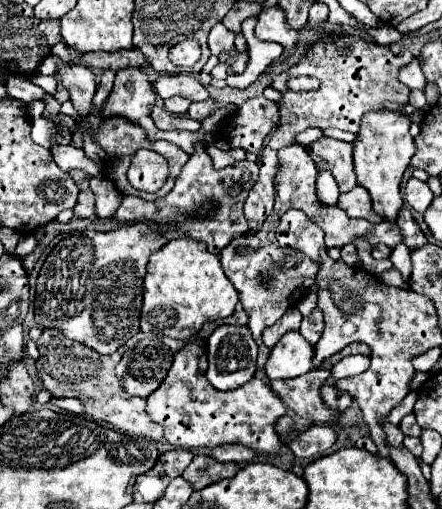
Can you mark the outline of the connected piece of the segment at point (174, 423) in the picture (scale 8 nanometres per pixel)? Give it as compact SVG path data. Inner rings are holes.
M198 341L186 345L174 355L174 363L164 383L148 395L148 415L164 427L164 437L174 447L218 447L226 443L242 443L256 453L278 453L282 443L274 431L276 421L284 415L284 403L258 377L234 391L214 389L204 375L198 373L198 357L204 353Z

